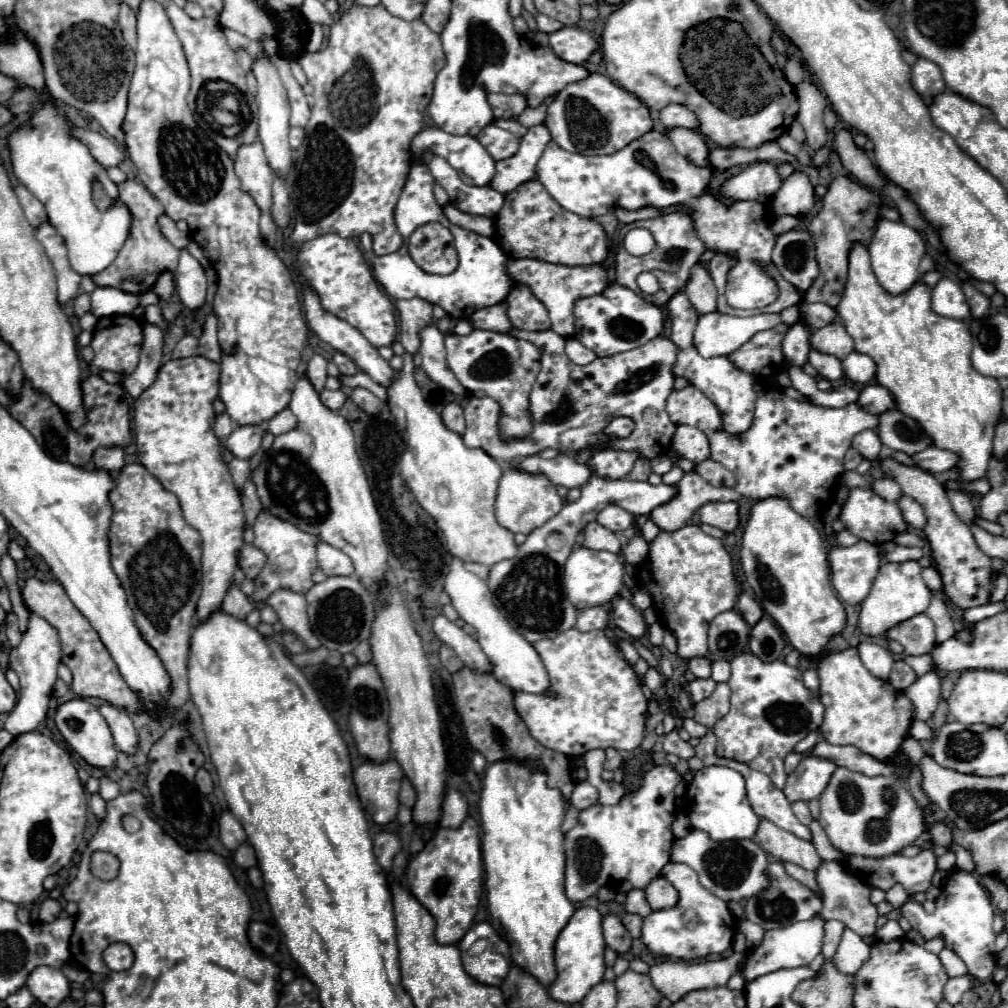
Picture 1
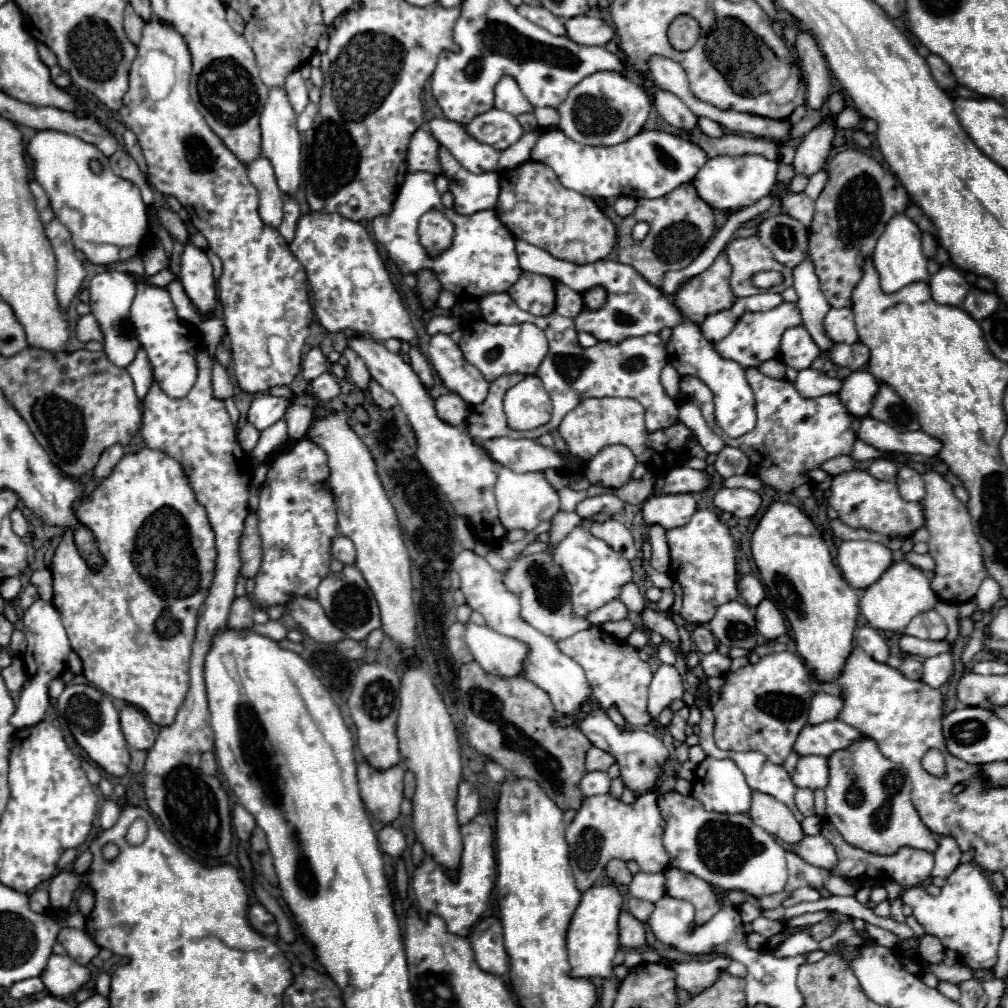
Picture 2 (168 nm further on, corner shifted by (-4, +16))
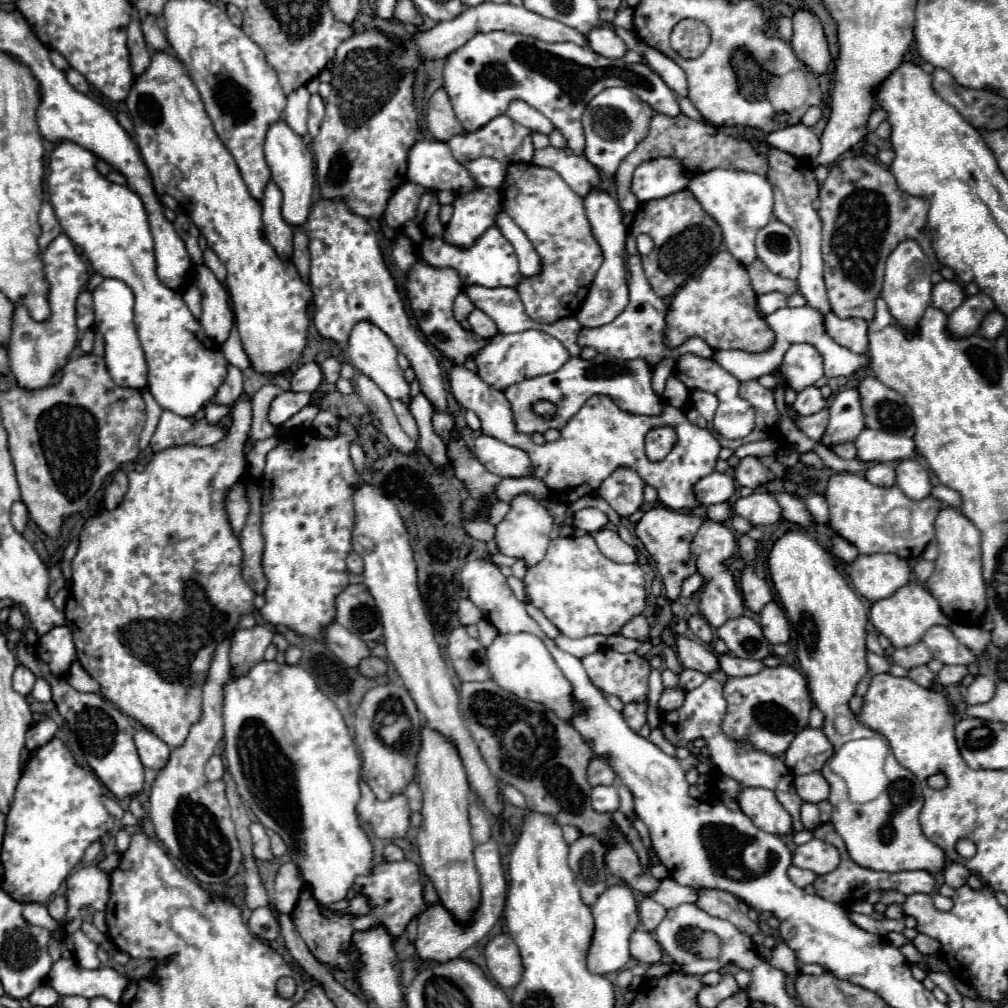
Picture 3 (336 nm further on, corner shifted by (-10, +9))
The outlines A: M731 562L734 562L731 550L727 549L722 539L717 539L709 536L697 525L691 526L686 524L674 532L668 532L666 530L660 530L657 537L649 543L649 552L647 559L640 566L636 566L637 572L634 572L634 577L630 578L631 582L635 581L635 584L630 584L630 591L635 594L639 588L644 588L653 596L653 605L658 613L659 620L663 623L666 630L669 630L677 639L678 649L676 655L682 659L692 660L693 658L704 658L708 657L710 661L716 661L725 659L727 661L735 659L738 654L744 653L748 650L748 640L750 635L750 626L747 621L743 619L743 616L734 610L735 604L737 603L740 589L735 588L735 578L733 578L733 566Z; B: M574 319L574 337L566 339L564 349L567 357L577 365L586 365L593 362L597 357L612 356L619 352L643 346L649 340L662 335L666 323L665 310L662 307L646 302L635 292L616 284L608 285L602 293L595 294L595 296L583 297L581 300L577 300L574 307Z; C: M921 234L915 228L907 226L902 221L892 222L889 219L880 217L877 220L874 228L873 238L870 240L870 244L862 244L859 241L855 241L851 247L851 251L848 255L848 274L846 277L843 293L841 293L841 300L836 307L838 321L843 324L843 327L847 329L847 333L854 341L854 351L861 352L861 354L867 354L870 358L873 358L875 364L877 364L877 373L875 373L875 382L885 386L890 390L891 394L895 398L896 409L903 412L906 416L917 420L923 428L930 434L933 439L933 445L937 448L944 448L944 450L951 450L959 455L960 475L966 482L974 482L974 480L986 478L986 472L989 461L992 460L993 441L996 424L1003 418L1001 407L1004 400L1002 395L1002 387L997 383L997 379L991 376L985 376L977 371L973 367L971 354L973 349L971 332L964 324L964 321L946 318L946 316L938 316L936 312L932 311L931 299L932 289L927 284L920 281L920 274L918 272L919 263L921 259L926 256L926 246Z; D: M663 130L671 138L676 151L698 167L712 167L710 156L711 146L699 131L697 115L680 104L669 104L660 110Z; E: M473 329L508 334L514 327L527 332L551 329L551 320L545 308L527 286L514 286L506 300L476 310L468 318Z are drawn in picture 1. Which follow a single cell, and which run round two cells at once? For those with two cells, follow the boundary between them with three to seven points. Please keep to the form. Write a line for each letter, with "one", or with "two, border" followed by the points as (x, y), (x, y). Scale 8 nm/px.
A: two, border (733, 609), (721, 611), (708, 624), (708, 656)
B: two, border (573, 337), (576, 337), (597, 356)
C: two, border (868, 245), (869, 261), (874, 276), (889, 292), (901, 293), (915, 281), (919, 281)
D: two, border (696, 130), (689, 127), (673, 127), (666, 131)
E: two, border (507, 300), (507, 314), (513, 327)

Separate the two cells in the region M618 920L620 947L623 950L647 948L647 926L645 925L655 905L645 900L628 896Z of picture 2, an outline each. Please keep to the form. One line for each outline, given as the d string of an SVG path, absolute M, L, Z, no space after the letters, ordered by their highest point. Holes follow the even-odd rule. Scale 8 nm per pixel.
M628 896L627 898L628 901L624 906L626 912L632 914L632 916L639 920L639 922L644 922L644 924L646 924L647 921L649 921L651 913L655 908L654 903L646 902L645 900L639 900L639 898L630 896Z
M625 908L619 915L618 934L620 947L625 951L633 948L639 950L647 948L647 926L626 912Z

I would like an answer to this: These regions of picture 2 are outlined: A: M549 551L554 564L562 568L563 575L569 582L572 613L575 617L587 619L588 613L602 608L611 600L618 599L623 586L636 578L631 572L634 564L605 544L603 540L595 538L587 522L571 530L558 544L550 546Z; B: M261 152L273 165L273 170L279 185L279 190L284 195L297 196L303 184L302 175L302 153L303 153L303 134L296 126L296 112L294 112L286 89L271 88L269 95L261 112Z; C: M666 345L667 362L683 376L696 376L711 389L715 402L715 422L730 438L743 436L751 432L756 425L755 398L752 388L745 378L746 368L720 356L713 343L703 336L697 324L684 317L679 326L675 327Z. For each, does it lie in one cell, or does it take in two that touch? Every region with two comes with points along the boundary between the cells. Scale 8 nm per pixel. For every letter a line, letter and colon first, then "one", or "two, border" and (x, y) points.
A: one
B: one
C: one

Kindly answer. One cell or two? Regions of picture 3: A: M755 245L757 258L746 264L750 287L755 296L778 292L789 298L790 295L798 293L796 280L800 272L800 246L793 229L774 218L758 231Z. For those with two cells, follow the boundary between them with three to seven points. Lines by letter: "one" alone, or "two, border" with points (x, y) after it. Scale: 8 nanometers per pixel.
A: two, border (757, 258), (772, 272), (795, 280)

